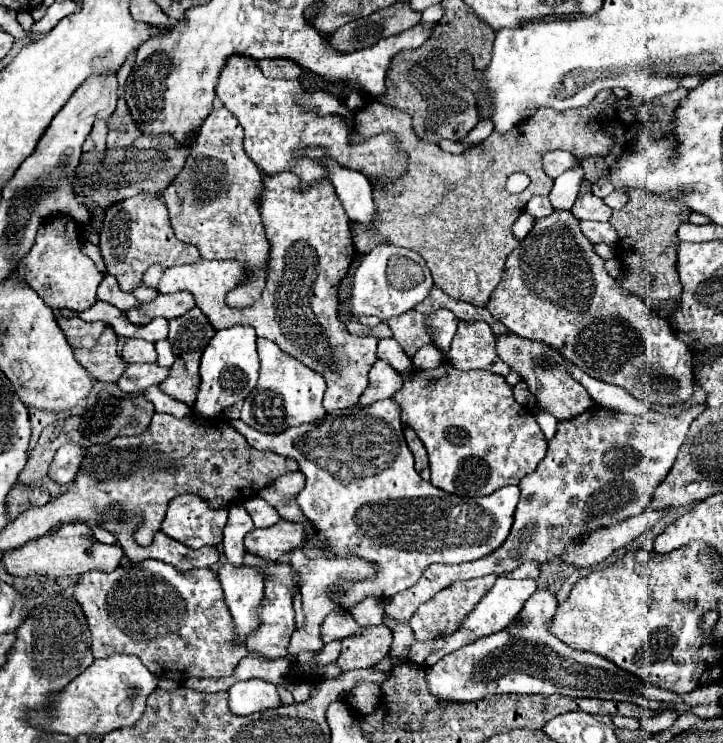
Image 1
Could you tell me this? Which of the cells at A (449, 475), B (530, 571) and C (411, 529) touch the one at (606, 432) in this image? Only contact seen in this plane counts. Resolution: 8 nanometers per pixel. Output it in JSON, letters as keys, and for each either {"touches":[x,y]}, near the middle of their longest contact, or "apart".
{"A":{"touches":[537,464]},"B":{"touches":[521,564]},"C":{"touches":[466,561]}}

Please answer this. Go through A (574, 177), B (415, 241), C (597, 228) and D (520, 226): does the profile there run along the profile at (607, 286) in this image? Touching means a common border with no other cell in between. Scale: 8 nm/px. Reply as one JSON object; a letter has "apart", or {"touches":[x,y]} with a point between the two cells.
{"A":{"touches":[562,208]},"B":{"touches":[502,272]},"C":{"touches":[585,234]},"D":{"touches":[529,230]}}

